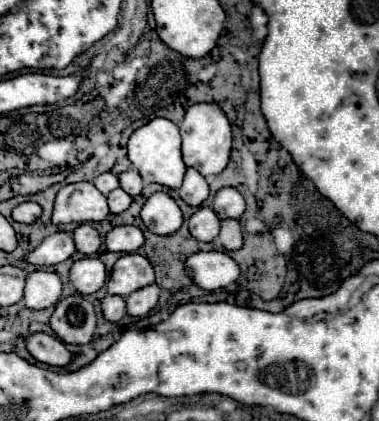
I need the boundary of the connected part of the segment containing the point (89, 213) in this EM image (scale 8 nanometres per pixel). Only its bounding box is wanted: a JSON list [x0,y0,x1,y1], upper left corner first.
[53,182,109,224]

